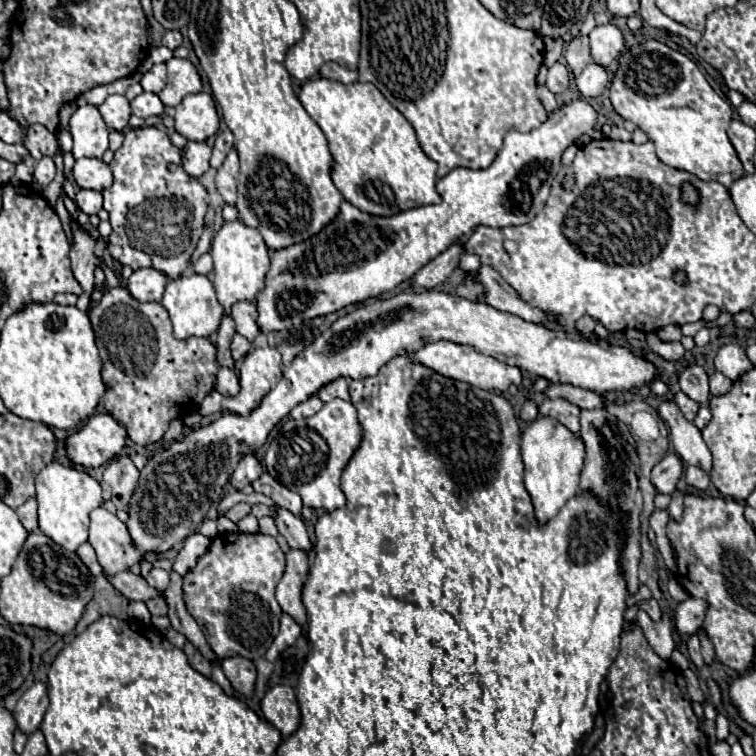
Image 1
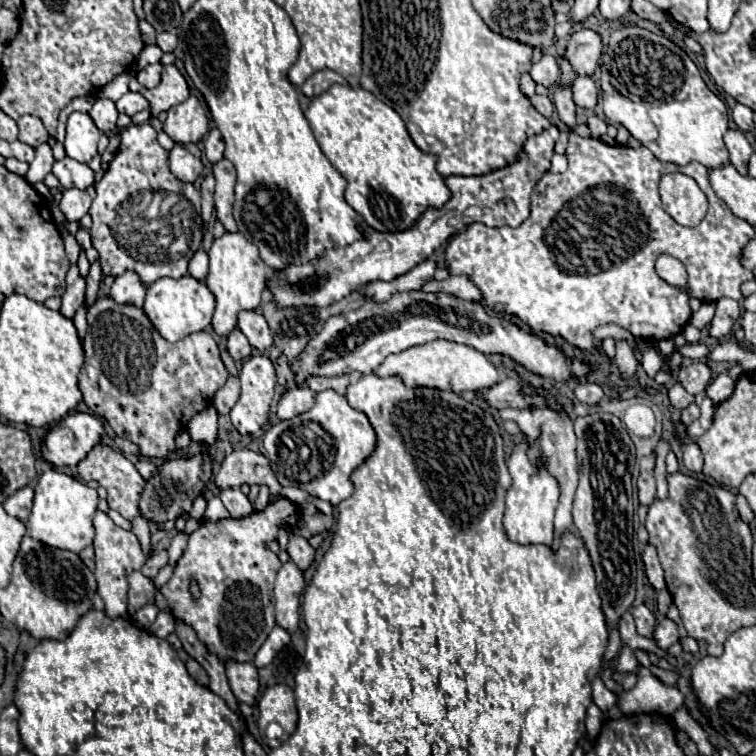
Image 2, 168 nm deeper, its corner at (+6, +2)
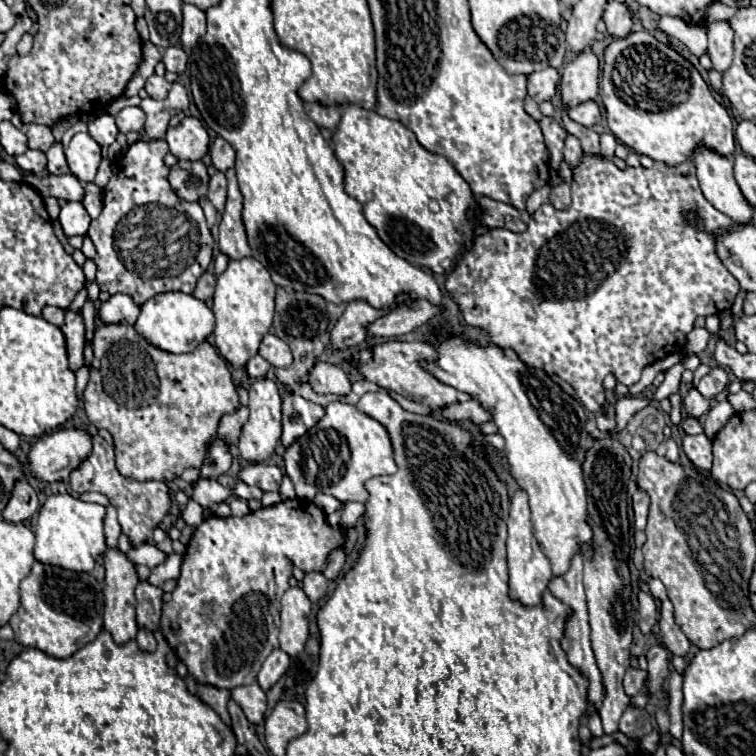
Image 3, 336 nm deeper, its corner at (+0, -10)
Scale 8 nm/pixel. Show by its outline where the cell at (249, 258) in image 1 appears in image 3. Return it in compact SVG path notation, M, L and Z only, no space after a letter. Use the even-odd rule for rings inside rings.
M255 258L231 260L227 270L217 278L217 288L213 296L215 314L215 348L233 368L245 368L251 356L257 356L263 336L271 330L275 312L275 284Z

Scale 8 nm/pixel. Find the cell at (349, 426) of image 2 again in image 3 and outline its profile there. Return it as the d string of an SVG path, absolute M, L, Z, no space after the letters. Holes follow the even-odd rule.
M331 402L325 408L325 416L319 420L315 430L331 430L331 458L329 450L325 450L325 442L317 442L317 438L303 436L293 446L285 450L285 470L287 476L295 484L297 498L313 500L317 492L331 494L341 502L365 502L367 500L367 490L365 482L373 476L381 474L395 474L397 464L393 460L393 446L387 428L373 420L371 416L359 412L351 404L343 402ZM319 458L319 462L317 462Z

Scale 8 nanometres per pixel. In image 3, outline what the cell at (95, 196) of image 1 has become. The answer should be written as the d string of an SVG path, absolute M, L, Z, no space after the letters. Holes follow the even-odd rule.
M65 202L61 206L58 221L61 222L61 228L63 228L65 236L71 238L71 236L87 234L91 218L89 218L89 214L87 214L87 210L83 208L81 202Z

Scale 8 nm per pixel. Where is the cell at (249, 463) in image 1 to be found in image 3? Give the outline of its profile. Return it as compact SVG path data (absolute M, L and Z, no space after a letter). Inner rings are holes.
M247 464L241 472L239 478L247 484L253 484L261 488L263 492L279 490L281 486L281 470L275 464Z

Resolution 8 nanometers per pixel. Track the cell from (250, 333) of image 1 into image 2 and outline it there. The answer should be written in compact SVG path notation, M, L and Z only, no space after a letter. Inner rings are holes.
M257 310L239 312L239 316L237 316L237 328L247 336L249 344L251 344L253 348L257 348L259 352L267 350L267 348L273 344L269 326L267 326L263 314L257 312Z

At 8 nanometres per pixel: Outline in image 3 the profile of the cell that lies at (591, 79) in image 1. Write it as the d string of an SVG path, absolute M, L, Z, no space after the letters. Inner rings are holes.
M589 100L589 102L583 102L579 106L573 106L569 110L569 118L585 128L591 128L601 120L601 112L599 112L599 106L593 100Z

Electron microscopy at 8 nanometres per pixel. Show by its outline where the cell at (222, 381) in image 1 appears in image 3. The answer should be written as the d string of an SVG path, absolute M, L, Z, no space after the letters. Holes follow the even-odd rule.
M239 406L237 412L223 416L221 422L219 422L219 432L217 432L219 438L225 444L237 444L241 428L247 422L247 416L249 416L249 408L247 406Z

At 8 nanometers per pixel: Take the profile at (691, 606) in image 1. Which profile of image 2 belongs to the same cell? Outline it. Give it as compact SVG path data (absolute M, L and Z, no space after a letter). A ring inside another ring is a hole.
M665 616L665 618L657 624L657 628L655 628L655 642L657 642L659 648L667 650L667 648L671 648L677 640L679 640L677 624Z

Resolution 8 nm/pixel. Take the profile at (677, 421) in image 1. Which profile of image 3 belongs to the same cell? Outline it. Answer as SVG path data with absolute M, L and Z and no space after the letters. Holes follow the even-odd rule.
M721 398L721 402L717 402L717 404L709 410L709 414L707 414L705 434L707 434L709 438L713 438L713 436L723 428L723 424L727 424L727 420L729 420L733 414L735 414L735 408L731 408L731 404L729 404L725 398Z

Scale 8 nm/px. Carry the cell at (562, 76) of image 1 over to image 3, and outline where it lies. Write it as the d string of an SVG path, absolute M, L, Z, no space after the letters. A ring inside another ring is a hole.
M545 68L541 72L531 72L527 76L527 94L539 104L543 100L551 100L557 92L559 72L555 68Z

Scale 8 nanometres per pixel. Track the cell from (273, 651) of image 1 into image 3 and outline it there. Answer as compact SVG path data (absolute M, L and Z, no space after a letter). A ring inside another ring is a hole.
M275 648L275 650L267 656L267 660L263 662L263 666L261 666L259 674L257 674L259 686L261 686L263 690L269 690L269 688L287 672L289 662L291 662L289 654L285 654L283 650Z

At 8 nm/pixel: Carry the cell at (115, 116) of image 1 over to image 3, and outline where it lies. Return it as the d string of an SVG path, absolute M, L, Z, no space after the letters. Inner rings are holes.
M101 114L95 120L91 120L87 126L87 132L99 146L111 146L119 134L115 118L111 114Z

